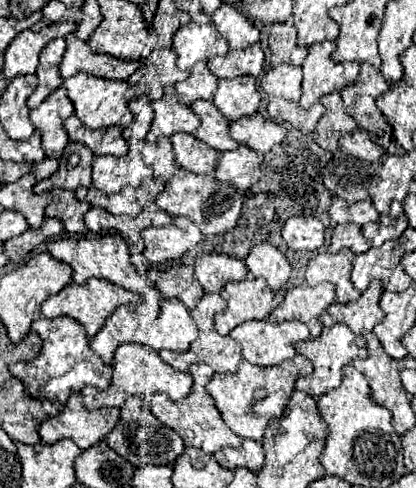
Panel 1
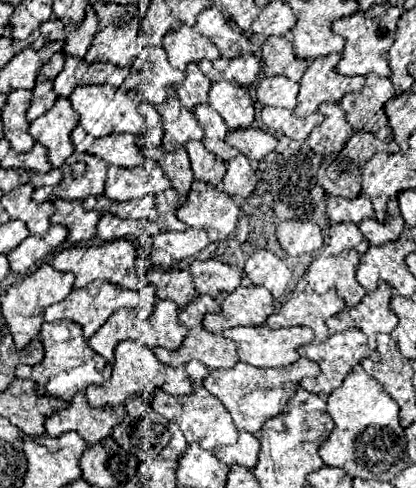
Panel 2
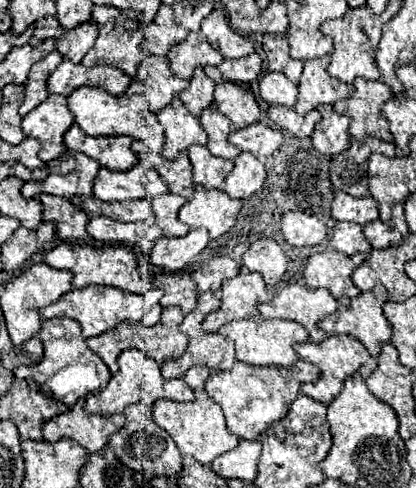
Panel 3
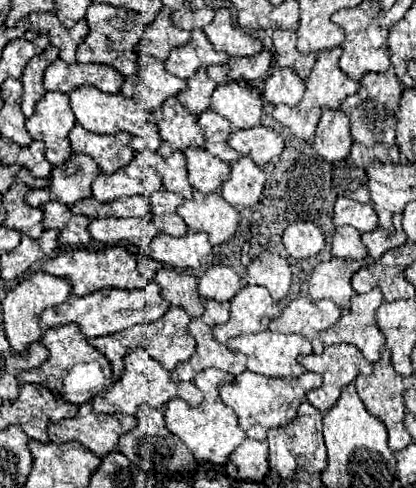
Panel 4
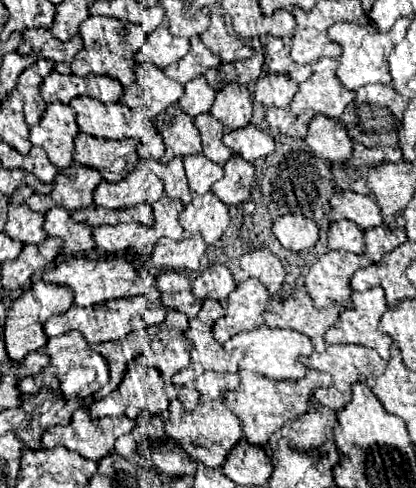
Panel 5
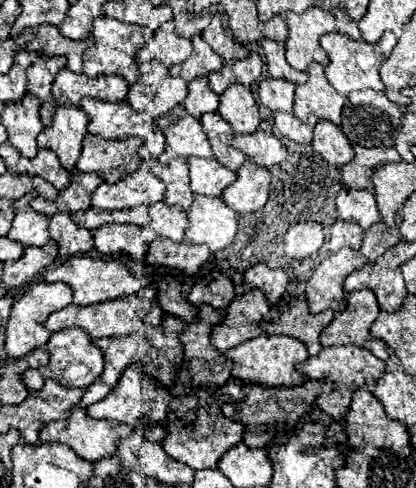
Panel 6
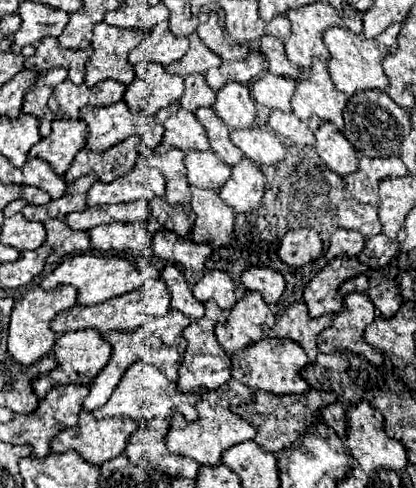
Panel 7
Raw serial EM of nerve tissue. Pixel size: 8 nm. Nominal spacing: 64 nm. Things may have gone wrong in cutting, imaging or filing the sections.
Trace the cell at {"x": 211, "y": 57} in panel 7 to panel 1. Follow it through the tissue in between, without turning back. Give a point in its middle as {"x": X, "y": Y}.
{"x": 194, "y": 43}

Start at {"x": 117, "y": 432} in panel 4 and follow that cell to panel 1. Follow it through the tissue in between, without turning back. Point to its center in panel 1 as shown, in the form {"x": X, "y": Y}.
{"x": 86, "y": 429}

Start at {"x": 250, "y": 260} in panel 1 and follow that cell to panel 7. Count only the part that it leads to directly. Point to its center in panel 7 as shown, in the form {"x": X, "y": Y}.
{"x": 258, "y": 279}

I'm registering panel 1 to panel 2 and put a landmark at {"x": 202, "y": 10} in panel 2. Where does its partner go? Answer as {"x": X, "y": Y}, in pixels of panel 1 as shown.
{"x": 213, "y": 10}

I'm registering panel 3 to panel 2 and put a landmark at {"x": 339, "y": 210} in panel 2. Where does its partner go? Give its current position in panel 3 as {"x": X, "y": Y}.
{"x": 345, "y": 207}

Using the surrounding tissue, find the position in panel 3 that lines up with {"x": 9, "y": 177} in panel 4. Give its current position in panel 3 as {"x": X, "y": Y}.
{"x": 2, "y": 173}

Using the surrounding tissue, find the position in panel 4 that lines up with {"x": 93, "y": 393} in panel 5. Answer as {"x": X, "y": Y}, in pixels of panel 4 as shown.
{"x": 97, "y": 390}

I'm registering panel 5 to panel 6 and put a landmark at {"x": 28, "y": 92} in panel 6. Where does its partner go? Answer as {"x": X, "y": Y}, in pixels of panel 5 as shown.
{"x": 18, "y": 98}

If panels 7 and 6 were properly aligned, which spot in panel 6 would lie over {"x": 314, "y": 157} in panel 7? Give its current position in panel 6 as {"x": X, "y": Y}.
{"x": 314, "y": 154}

